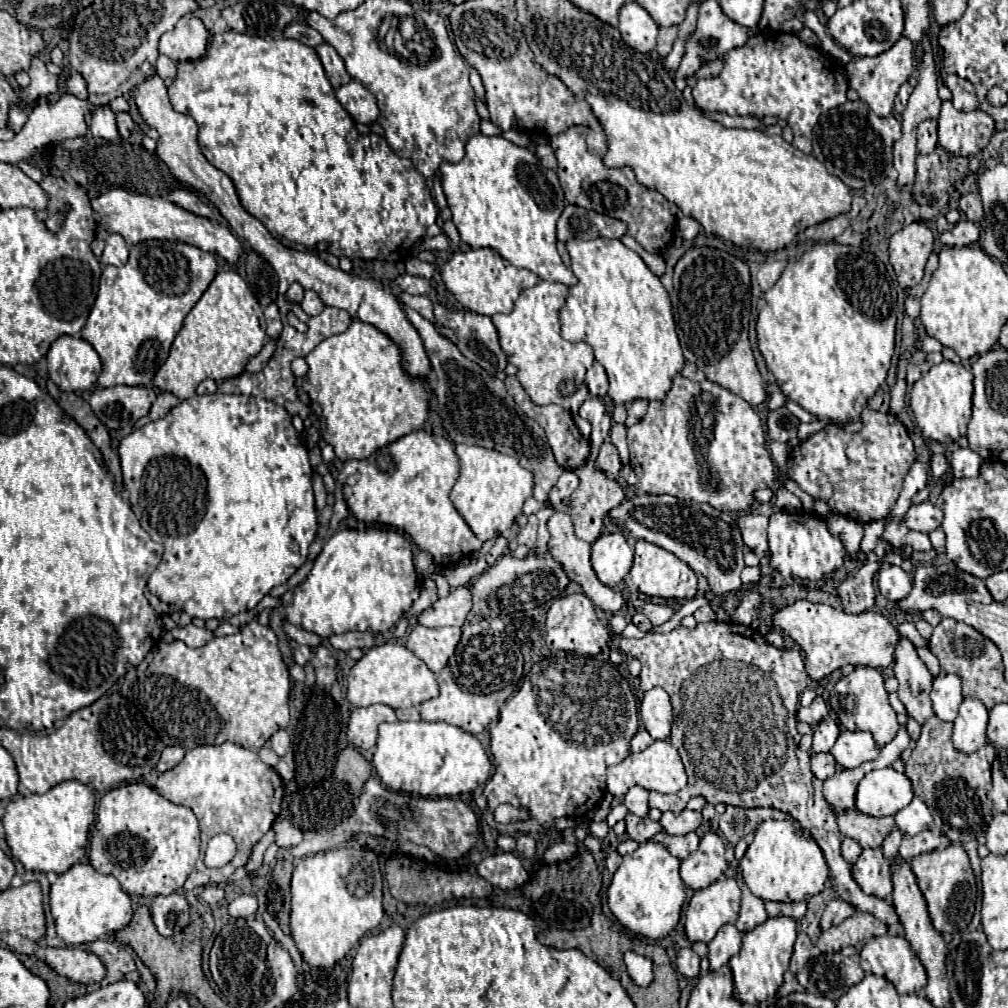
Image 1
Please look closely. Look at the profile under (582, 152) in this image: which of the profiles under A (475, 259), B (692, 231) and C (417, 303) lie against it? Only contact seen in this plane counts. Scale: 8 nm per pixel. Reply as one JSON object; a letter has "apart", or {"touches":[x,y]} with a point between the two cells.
{"A":"apart","B":{"touches":[675,225]},"C":"apart"}

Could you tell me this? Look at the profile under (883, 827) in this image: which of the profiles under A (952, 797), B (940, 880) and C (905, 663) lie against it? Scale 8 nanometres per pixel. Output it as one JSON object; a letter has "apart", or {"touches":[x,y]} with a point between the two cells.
{"A":"apart","B":"apart","C":"apart"}

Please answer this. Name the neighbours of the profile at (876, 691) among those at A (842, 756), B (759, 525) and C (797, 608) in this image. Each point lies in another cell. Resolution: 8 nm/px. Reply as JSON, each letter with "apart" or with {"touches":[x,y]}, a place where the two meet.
{"A":{"touches":[863,730]},"B":"apart","C":{"touches":[868,666]}}

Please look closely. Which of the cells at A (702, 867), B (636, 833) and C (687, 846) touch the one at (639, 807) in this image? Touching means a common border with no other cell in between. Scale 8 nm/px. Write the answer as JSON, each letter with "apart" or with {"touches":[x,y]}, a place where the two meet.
{"A":"apart","B":{"touches":[638,815]},"C":"apart"}

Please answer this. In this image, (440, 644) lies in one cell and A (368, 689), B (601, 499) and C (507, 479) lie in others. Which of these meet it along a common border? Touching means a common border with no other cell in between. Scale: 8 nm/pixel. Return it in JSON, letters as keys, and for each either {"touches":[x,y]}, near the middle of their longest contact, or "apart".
{"A":{"touches":[418,658]},"B":"apart","C":"apart"}

